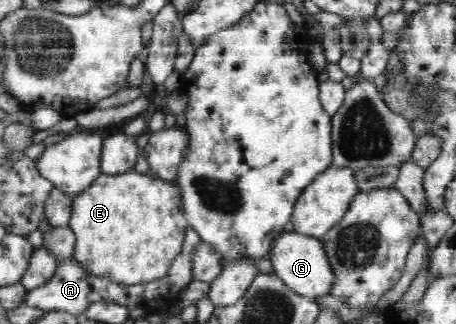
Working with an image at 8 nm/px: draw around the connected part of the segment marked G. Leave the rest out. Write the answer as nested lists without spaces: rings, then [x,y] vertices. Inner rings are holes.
[[[285,232],[279,237],[269,253],[274,273],[277,274],[286,285],[307,301],[319,301],[323,297],[333,295],[336,288],[336,270],[332,268],[328,253],[325,251],[321,239],[302,236],[293,232]]]

